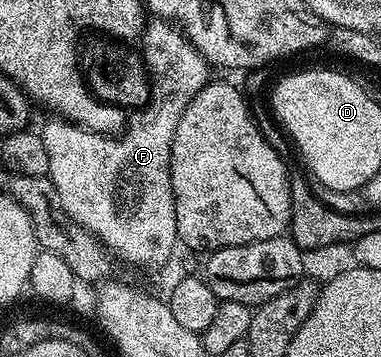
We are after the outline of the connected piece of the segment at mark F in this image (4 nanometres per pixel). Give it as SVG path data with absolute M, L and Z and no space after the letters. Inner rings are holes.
M158 17L146 24L141 36L148 46L145 51L147 64L157 73L155 86L155 104L141 118L135 118L128 132L118 138L107 140L105 137L92 137L81 133L81 129L66 126L58 117L48 118L48 123L41 128L41 136L49 157L48 176L55 186L55 198L58 206L75 223L95 234L104 247L114 251L131 265L159 269L171 256L176 254L177 217L175 216L175 198L171 188L171 146L177 121L189 105L189 101L212 78L212 68L195 46L187 40L186 34L176 24Z

